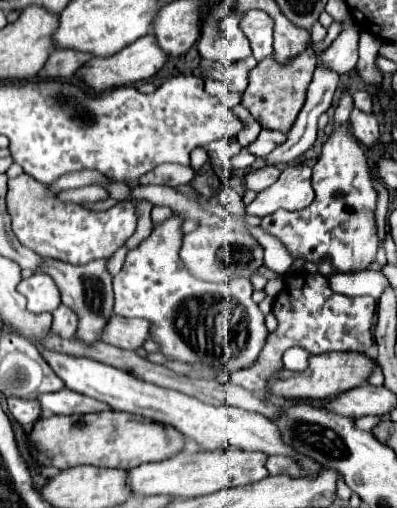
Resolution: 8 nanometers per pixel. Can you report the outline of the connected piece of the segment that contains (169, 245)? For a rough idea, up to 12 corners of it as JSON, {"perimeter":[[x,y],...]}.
{"perimeter":[[177,216],[127,252],[113,310],[169,360],[249,368],[269,336],[249,278],[179,260]]}

